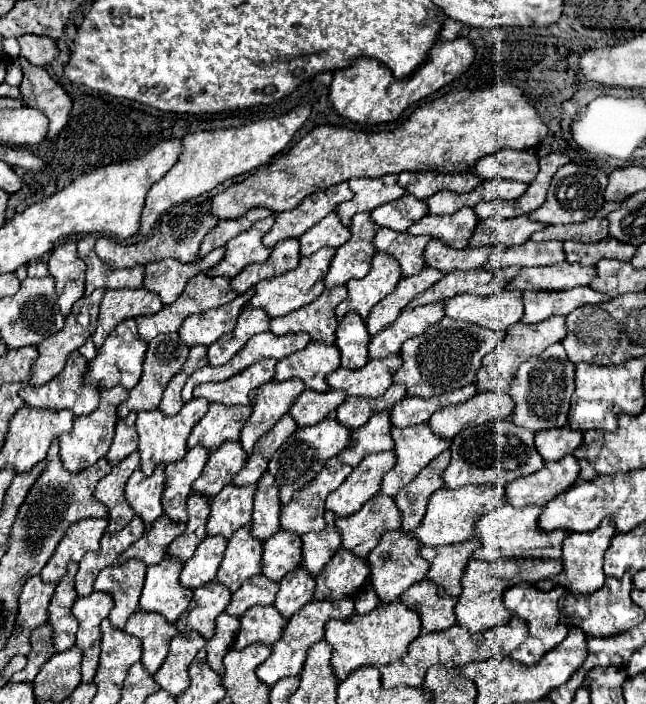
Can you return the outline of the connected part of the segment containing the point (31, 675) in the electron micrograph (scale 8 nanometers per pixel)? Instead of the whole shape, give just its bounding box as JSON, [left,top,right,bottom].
[10,624,56,684]

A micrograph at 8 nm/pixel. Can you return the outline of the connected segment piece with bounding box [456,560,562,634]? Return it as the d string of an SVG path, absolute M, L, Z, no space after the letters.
M470 560L462 576L462 594L456 604L456 622L468 628L470 634L482 632L486 628L504 624L510 620L510 612L504 608L504 592L520 582L536 584L546 578L554 578L562 572L562 560Z

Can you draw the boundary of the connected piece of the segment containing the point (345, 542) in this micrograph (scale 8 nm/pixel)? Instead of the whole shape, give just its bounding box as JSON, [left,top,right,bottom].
[336,494,400,560]

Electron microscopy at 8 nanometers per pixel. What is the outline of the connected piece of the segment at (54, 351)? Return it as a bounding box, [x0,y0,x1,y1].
[28,290,104,388]

